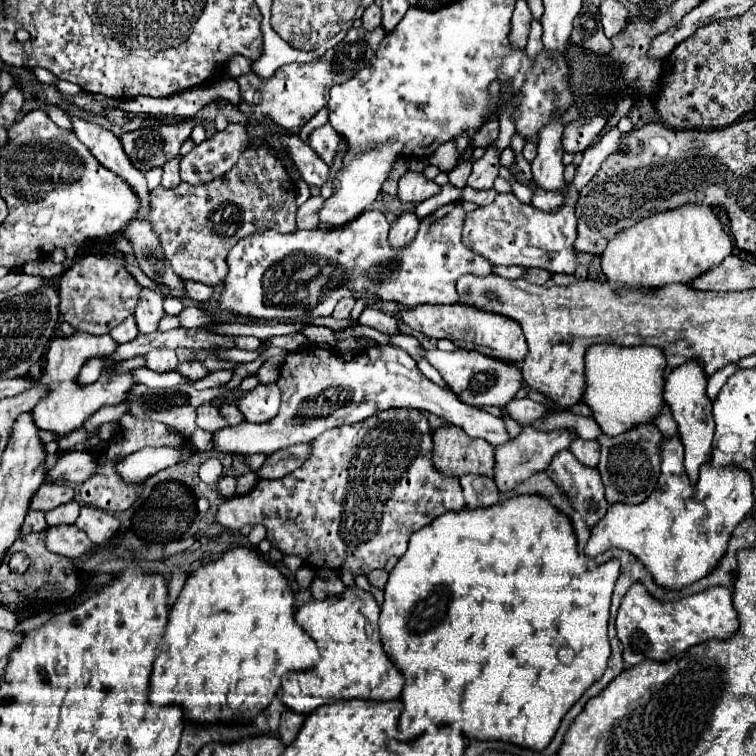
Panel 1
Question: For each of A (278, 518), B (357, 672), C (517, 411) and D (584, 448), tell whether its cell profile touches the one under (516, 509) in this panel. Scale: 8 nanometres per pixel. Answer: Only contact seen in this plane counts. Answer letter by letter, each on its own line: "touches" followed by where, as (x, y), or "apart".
A: touches (426, 525)
B: touches (388, 654)
C: apart
D: apart

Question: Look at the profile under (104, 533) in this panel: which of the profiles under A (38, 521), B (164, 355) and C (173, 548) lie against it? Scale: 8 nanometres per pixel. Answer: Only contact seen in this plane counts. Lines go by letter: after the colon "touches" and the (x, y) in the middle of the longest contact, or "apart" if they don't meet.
A: apart
B: apart
C: apart

